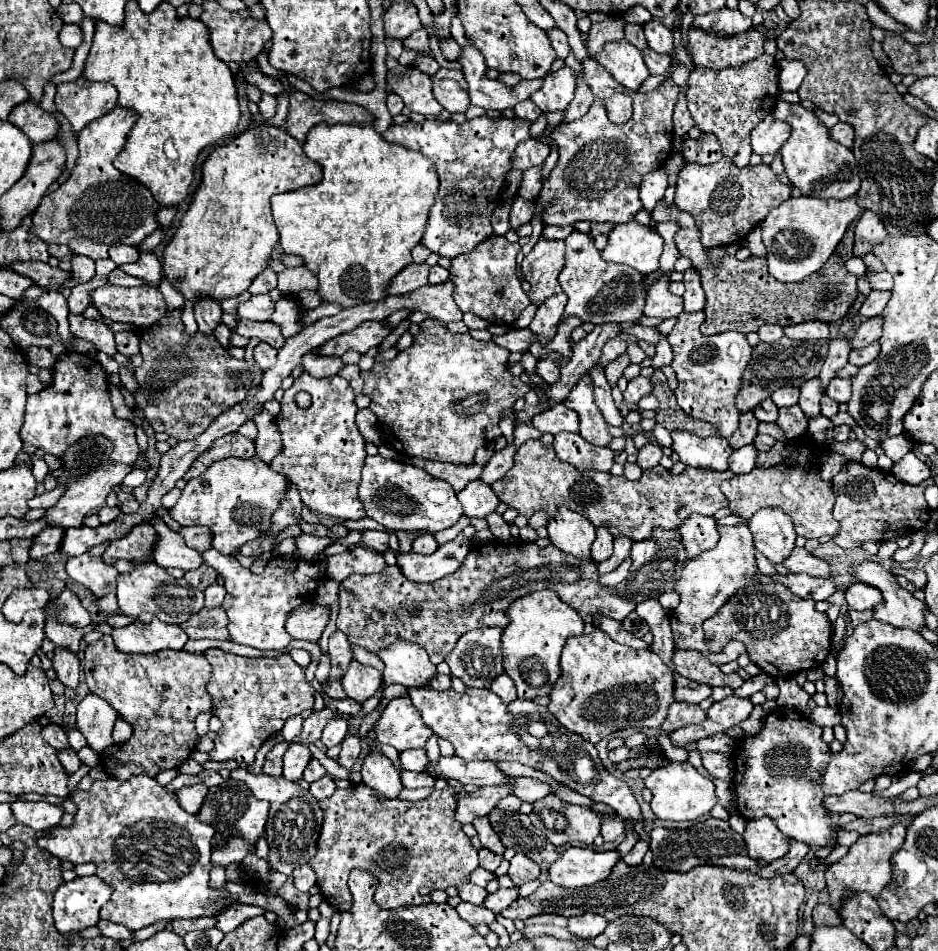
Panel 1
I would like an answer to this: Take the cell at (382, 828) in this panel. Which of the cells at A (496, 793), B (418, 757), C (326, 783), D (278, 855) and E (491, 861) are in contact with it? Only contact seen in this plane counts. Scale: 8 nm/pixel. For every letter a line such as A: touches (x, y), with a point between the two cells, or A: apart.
A: touches (456, 809)
B: apart
C: touches (327, 797)
D: touches (319, 831)
E: touches (478, 858)

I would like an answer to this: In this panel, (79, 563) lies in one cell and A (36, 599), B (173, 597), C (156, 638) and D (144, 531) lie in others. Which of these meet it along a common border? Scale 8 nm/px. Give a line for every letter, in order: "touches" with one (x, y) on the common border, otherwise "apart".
A: apart
B: touches (116, 582)
C: apart
D: touches (106, 562)

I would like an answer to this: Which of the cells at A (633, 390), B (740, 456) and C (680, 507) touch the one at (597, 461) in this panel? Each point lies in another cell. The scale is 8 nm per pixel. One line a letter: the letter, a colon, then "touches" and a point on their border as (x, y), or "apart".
A: apart
B: apart
C: touches (573, 465)

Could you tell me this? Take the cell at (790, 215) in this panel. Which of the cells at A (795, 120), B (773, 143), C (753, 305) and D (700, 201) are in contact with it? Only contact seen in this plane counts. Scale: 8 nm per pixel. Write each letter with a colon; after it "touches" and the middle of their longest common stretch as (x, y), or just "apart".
A: touches (829, 198)
B: apart
C: touches (793, 281)
D: touches (771, 209)

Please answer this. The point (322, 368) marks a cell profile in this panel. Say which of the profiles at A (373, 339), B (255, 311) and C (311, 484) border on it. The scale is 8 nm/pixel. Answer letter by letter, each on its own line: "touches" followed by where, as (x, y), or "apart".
A: touches (328, 356)
B: apart
C: touches (319, 377)

